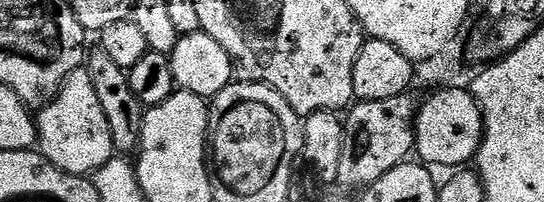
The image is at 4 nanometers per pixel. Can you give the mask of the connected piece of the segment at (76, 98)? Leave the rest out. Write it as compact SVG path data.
M86 67L73 70L73 74L64 78L63 89L54 102L38 113L37 127L38 151L63 172L91 176L116 155L113 134L109 130L109 118L105 118L105 110L93 90L93 81L89 79Z

